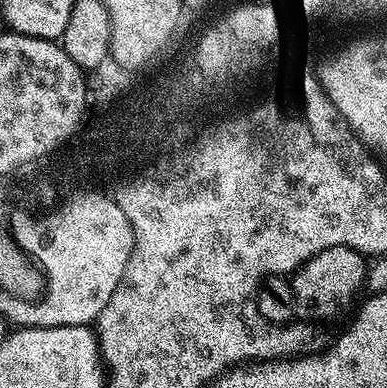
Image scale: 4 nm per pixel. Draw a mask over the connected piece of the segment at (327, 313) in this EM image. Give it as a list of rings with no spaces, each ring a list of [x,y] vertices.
[[[345,245],[326,247],[326,251],[318,251],[318,255],[302,263],[290,277],[296,317],[304,323],[317,323],[316,321],[332,321],[335,317],[342,316],[348,308],[351,310],[357,304],[361,296],[360,288],[368,277],[367,263],[369,264],[365,254]]]

